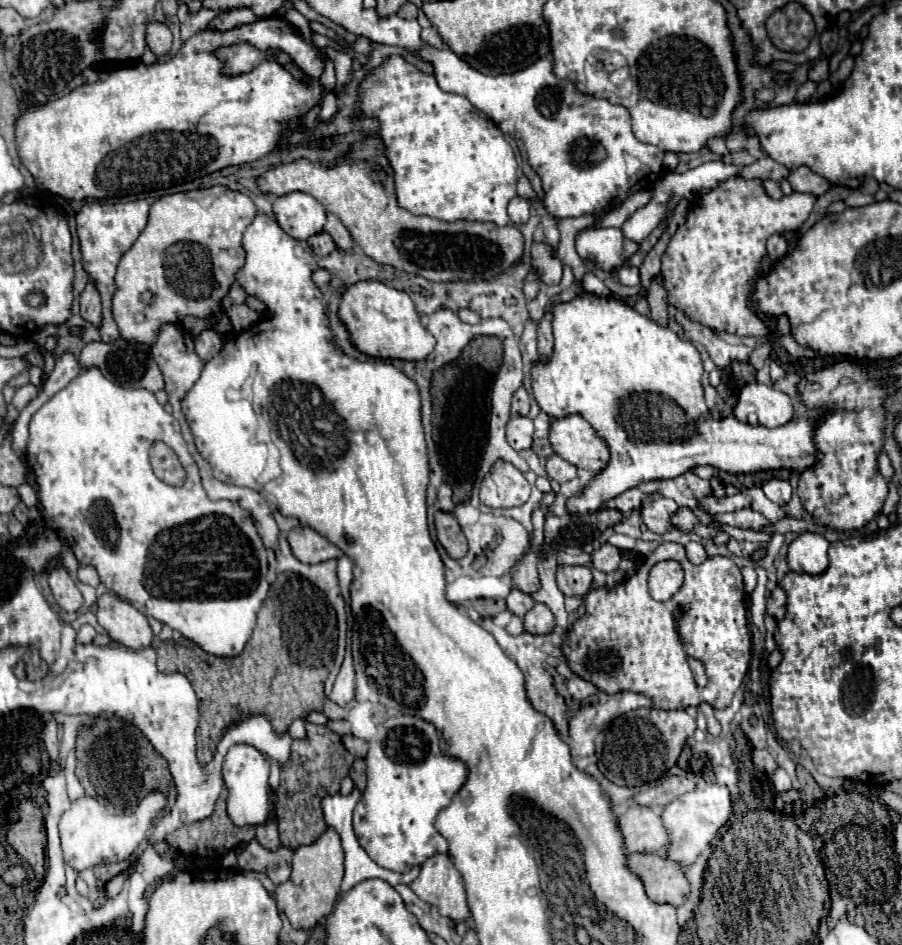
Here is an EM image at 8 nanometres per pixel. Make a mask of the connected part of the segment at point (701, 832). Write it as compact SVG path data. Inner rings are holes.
M710 783L704 789L696 789L686 795L676 797L662 811L664 825L670 831L668 857L682 863L684 867L688 867L704 851L704 847L710 845L710 841L716 837L716 831L728 821L730 813L732 813L730 791L728 791L728 787L718 785L718 783Z

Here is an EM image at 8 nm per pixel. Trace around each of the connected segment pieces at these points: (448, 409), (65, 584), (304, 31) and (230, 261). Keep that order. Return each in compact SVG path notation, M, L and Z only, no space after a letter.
M474 337L452 363L434 371L432 377L432 425L434 443L440 465L446 471L446 483L454 489L454 503L464 503L476 479L480 459L488 441L490 421L490 393L494 385L494 361L502 363L502 341L498 337Z
M60 565L56 567L54 571L50 571L48 575L48 583L50 583L50 589L54 593L54 599L58 601L58 605L68 611L68 613L74 613L80 609L80 605L84 603L78 587L74 585L72 577L68 575L68 571Z
M288 9L288 11L286 11L286 19L300 31L300 35L302 35L308 43L312 43L312 39L310 39L312 31L310 31L310 27L308 27L308 19L304 19L296 9Z
M224 185L188 193L172 193L154 201L150 207L148 227L140 233L138 241L122 255L118 263L112 315L120 329L120 335L136 343L152 343L162 323L176 323L186 315L216 319L218 303L226 299L232 279L242 267L242 233L252 223L254 213L256 207L250 197Z

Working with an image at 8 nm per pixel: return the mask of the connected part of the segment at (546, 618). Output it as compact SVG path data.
M536 603L526 615L524 615L524 627L528 633L548 633L554 627L554 617L550 609L542 603Z

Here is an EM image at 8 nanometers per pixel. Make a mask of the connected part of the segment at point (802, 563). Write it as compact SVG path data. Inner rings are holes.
M800 533L788 547L788 567L796 573L818 575L828 567L830 543L820 533Z

